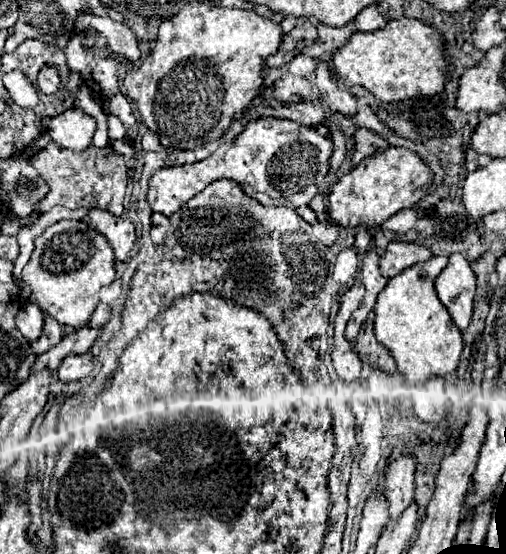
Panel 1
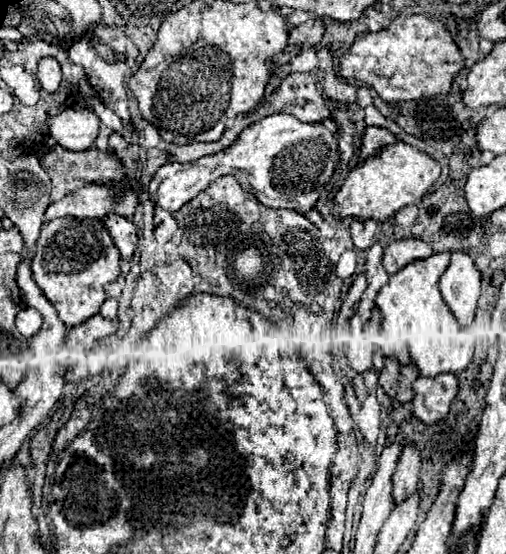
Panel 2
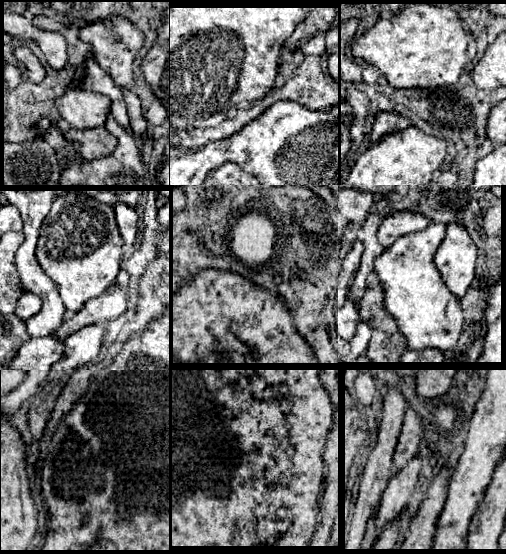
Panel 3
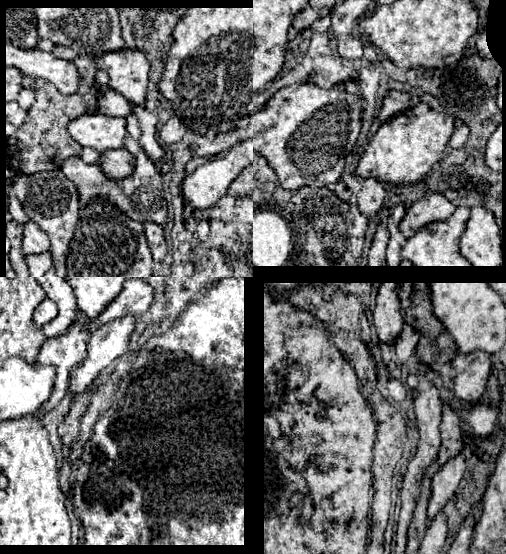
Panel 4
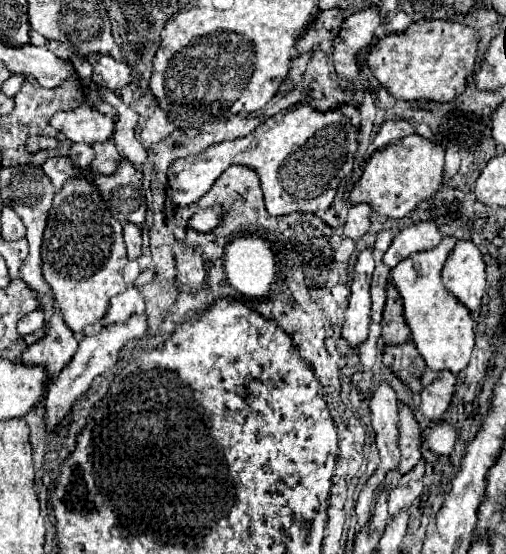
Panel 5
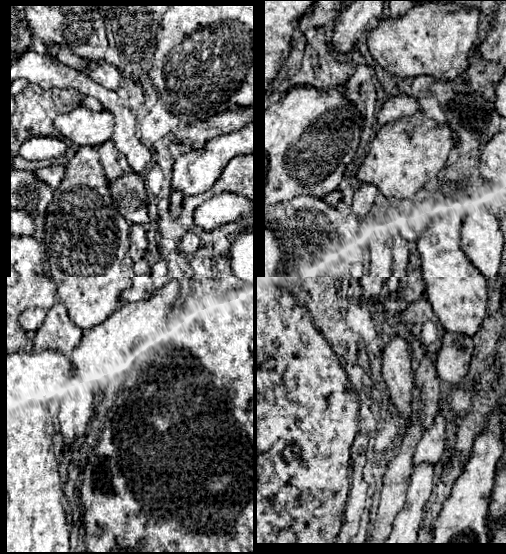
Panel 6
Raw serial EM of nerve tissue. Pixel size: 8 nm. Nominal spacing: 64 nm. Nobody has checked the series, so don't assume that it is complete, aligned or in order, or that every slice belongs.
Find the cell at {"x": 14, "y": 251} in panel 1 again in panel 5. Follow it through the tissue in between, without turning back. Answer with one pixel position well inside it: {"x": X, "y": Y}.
{"x": 13, "y": 228}

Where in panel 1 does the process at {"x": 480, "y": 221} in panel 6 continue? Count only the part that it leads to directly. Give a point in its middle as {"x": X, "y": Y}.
{"x": 456, "y": 288}

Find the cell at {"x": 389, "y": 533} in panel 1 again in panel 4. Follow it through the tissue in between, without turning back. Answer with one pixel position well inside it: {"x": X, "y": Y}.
{"x": 444, "y": 485}

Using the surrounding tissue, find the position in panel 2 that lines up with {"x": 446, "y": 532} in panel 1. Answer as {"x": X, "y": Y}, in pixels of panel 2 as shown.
{"x": 444, "y": 533}

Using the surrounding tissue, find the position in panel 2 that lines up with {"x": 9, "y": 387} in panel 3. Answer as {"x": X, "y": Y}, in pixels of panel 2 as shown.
{"x": 17, "y": 413}

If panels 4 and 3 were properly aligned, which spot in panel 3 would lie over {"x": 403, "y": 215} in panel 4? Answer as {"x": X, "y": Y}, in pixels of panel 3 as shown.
{"x": 380, "y": 222}

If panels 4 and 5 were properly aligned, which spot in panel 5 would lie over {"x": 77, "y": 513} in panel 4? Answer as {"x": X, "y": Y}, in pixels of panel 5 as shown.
{"x": 51, "y": 524}

